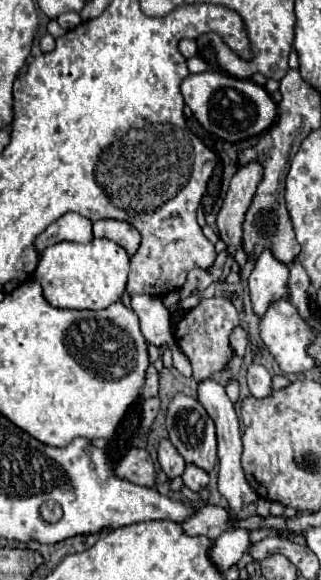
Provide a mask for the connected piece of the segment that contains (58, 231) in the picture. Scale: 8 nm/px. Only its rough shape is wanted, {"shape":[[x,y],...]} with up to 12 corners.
{"shape":[[65,213],[51,223],[37,239],[45,247],[93,239],[91,221]]}

